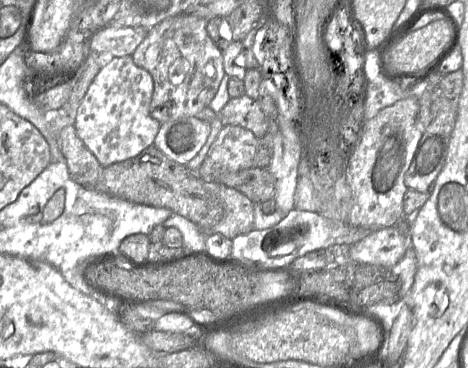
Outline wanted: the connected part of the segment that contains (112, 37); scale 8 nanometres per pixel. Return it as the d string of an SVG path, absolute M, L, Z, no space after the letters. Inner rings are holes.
M106 27L89 40L90 54L98 56L131 56L151 28Z

